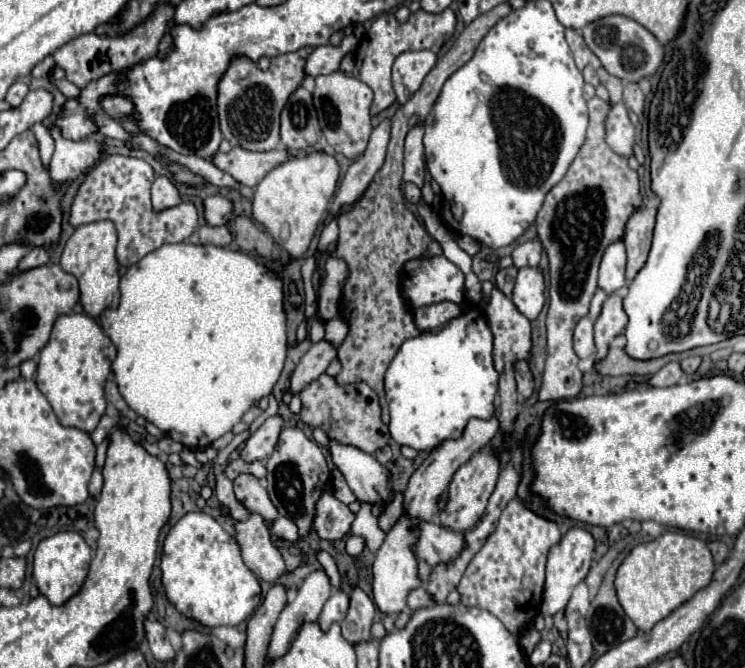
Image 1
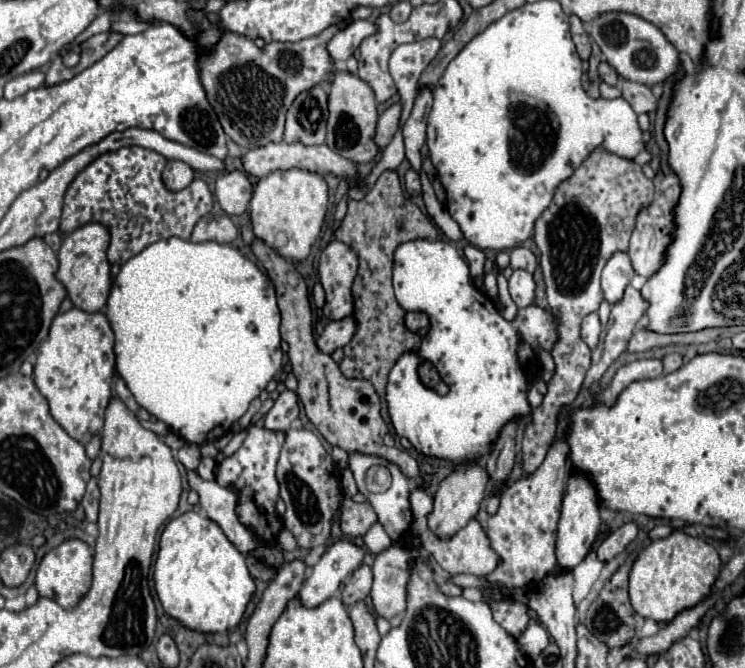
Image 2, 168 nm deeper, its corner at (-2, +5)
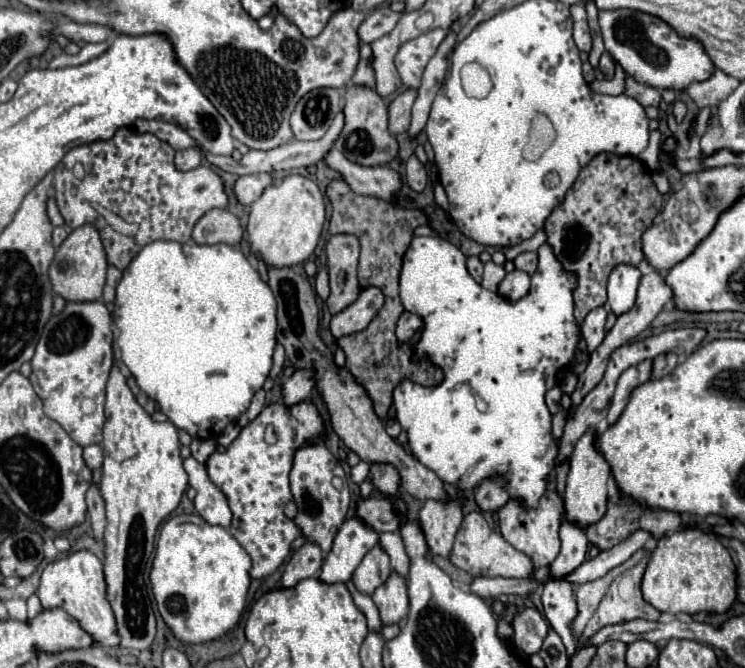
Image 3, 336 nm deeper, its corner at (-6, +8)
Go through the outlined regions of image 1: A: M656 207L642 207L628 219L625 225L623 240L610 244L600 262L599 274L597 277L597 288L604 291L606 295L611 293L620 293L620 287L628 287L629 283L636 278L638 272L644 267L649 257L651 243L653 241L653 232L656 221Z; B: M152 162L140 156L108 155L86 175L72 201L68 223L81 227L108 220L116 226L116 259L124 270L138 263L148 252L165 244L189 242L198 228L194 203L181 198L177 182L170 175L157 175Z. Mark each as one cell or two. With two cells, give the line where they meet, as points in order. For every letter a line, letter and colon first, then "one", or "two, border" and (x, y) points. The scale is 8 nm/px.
A: two, border (623, 240), (626, 253), (624, 273), (628, 284)
B: two, border (156, 174), (150, 185), (151, 204), (156, 210), (174, 206), (180, 201), (185, 200)

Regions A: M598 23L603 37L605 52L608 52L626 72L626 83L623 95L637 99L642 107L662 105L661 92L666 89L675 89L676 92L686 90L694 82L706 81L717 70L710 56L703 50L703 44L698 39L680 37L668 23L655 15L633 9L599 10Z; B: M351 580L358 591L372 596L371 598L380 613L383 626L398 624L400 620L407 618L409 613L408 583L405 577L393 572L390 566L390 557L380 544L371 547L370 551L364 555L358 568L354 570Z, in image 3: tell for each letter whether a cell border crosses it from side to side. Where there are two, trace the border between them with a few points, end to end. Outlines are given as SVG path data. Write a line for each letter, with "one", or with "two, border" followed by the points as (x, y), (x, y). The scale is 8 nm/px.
A: two, border (627, 76), (632, 76), (639, 82), (654, 86), (661, 91)
B: two, border (392, 571), (382, 583), (372, 595)

